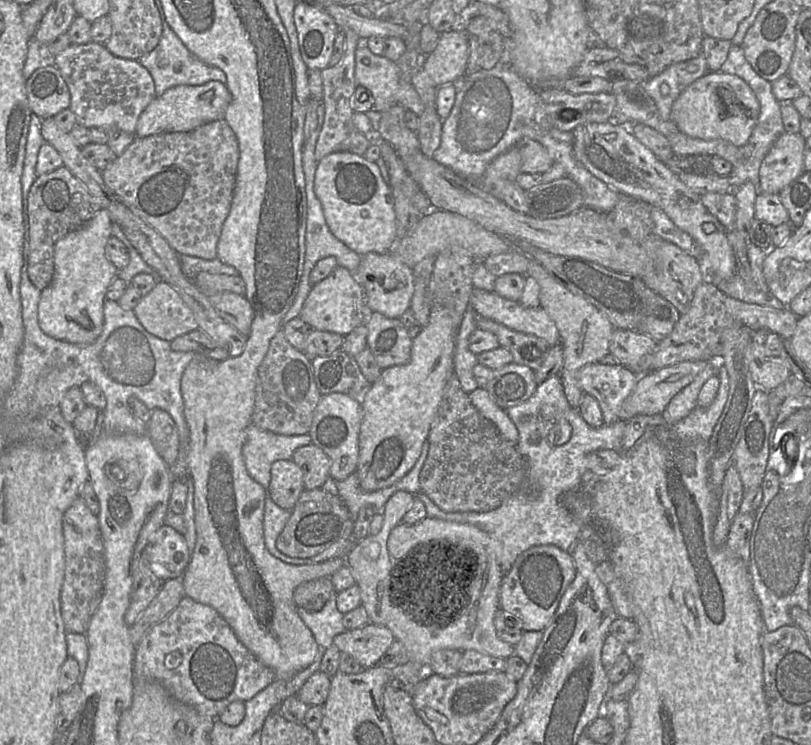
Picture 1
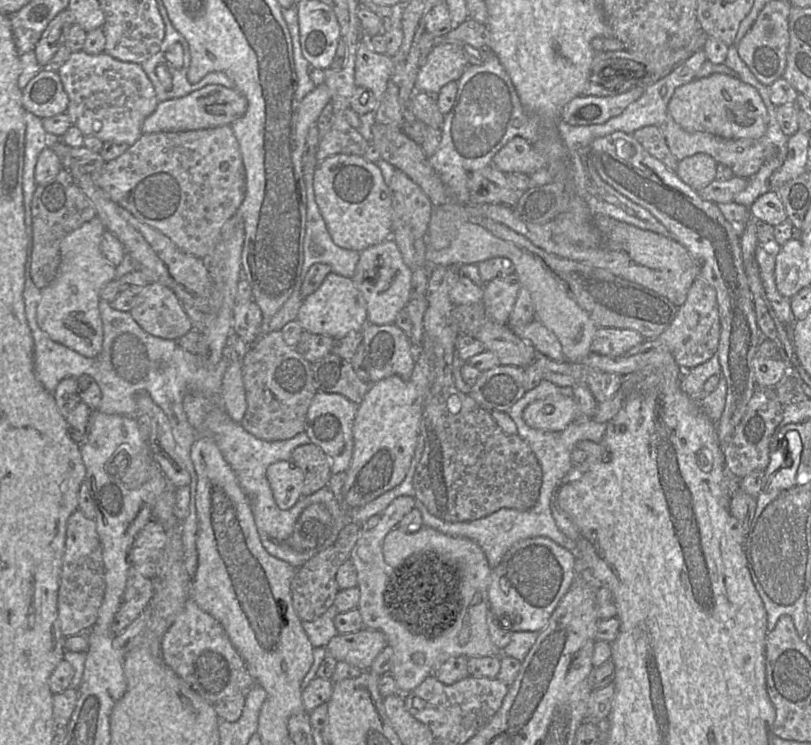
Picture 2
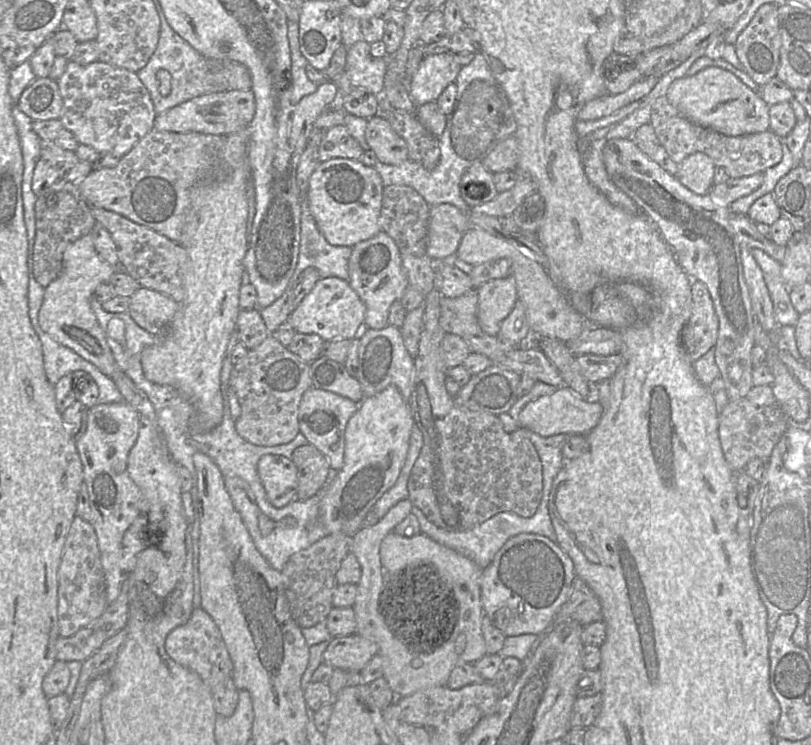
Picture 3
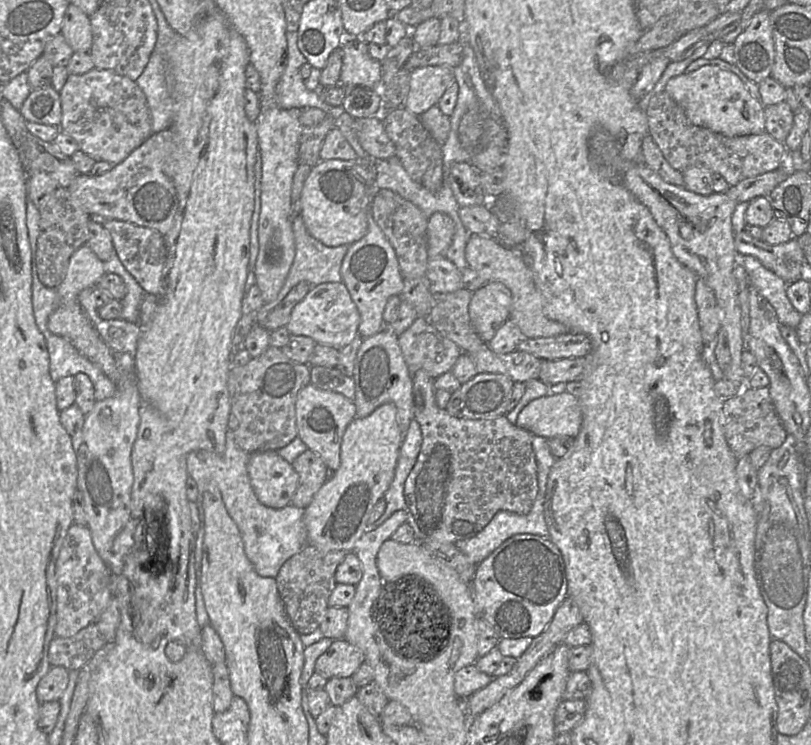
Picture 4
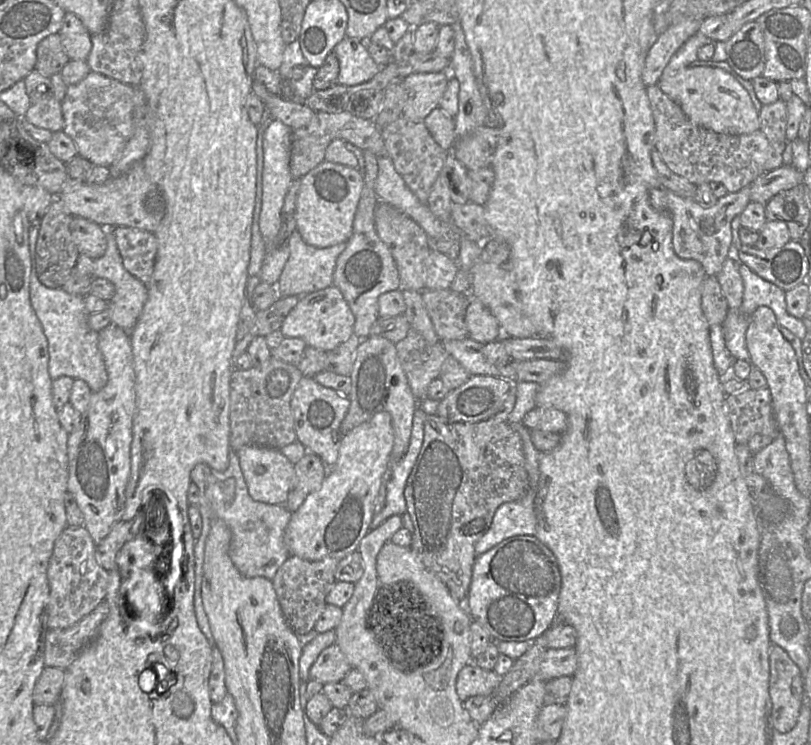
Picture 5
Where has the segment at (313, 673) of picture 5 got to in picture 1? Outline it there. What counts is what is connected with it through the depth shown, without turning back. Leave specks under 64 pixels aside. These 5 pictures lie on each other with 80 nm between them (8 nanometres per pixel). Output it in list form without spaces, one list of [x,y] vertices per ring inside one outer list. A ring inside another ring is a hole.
[[[369,622],[361,628],[337,635],[333,646],[341,653],[351,655],[366,669],[377,665],[395,640],[387,627]]]

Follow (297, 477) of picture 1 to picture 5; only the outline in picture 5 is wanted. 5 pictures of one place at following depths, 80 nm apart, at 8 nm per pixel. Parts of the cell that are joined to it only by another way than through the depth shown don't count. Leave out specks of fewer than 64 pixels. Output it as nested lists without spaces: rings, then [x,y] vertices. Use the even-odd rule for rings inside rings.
[[[246,445],[236,452],[251,498],[266,504],[285,505],[295,484],[294,465],[274,448]]]

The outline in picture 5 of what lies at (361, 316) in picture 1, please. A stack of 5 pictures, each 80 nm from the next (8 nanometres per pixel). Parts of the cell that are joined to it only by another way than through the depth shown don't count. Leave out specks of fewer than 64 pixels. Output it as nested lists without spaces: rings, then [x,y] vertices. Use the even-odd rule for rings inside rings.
[[[334,285],[299,297],[284,319],[280,331],[285,338],[301,338],[308,347],[324,352],[335,350],[353,334],[355,317],[340,290]]]

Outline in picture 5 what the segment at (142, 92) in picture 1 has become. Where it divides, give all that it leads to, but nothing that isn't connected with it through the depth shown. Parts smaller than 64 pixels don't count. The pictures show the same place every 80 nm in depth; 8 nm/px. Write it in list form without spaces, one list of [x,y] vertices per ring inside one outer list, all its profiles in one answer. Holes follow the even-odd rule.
[[[90,71],[77,84],[67,87],[61,102],[63,132],[76,144],[78,153],[95,166],[110,167],[121,155],[134,132],[134,87]]]

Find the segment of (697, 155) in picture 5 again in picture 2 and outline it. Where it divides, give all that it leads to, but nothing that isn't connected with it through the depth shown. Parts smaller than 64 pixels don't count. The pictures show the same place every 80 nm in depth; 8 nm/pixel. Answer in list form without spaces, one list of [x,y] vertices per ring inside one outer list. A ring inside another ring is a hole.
[[[670,115],[658,127],[678,161],[696,153],[705,153],[717,163],[728,166],[733,175],[742,178],[748,179],[754,175],[767,160],[776,155],[776,146],[765,135],[759,138],[726,139],[706,132],[687,132]]]

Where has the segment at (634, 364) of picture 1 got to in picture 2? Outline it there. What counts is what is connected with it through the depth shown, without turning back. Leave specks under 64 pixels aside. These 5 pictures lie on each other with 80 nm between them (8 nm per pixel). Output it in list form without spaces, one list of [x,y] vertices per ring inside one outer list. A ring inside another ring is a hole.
[[[598,327],[591,344],[591,351],[601,355],[619,356],[644,340],[641,334],[631,329]]]

